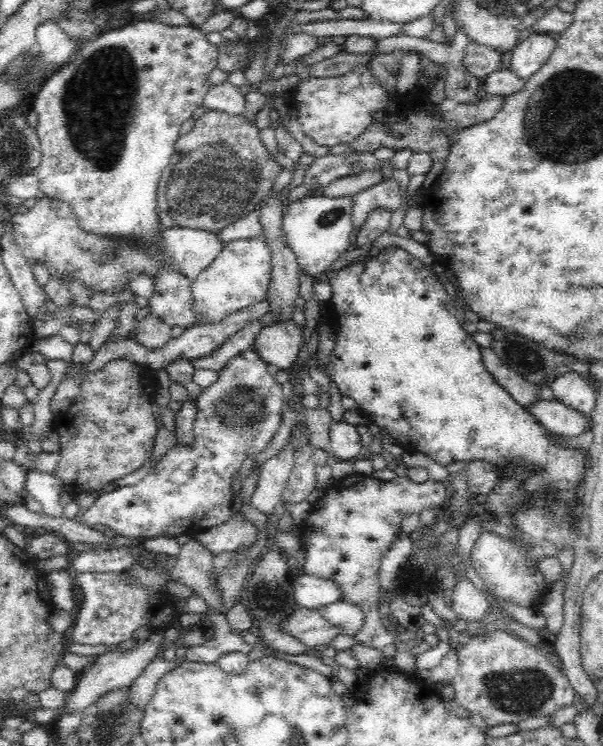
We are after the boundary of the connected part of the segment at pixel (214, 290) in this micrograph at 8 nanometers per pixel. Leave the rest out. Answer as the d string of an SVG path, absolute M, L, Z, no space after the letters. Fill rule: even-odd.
M242 238L227 242L212 264L192 281L192 299L198 307L199 324L221 321L230 313L266 300L270 274L269 250L263 238Z

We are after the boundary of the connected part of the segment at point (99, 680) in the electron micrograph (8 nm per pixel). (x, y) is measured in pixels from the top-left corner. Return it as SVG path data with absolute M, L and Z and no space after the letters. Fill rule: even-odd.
M156 631L150 637L136 644L130 650L124 652L105 653L101 656L94 657L89 664L89 667L79 674L79 682L75 690L68 694L66 705L58 711L48 711L48 709L31 710L29 718L35 724L46 725L56 719L57 716L62 716L65 713L79 714L84 708L88 708L90 704L94 704L108 691L116 691L121 687L128 687L129 684L136 681L138 676L144 671L152 660L156 659L156 655L160 654L160 648L164 644L164 631Z

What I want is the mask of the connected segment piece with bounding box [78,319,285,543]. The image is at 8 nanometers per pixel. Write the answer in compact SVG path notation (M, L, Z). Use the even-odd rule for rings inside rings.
M259 319L251 320L212 354L190 360L190 363L194 365L194 370L204 368L219 371L216 382L202 389L194 400L197 406L193 423L194 444L186 446L176 442L138 484L105 490L105 493L98 496L88 510L82 511L78 523L92 528L97 528L98 524L102 524L110 528L112 532L116 532L118 536L126 536L138 543L143 543L148 538L160 536L194 535L220 526L238 513L237 497L231 485L232 475L238 472L247 456L258 454L268 446L280 427L285 404L283 388L281 384L276 383L271 366L250 350L261 328L262 324Z

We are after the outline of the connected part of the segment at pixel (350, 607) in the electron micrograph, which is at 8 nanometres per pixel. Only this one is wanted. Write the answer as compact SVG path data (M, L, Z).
M347 600L332 602L316 610L330 621L338 633L353 638L364 627L364 611Z

